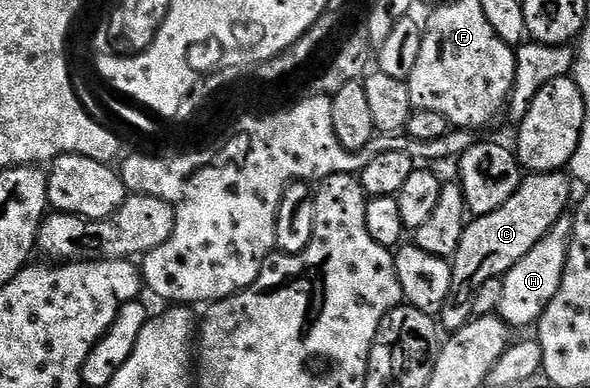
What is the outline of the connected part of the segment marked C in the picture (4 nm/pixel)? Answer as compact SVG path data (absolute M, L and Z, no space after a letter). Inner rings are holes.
M567 172L528 173L518 191L490 215L469 220L456 256L451 258L452 296L440 310L438 321L445 330L455 331L472 320L472 298L490 279L503 278L565 216L573 204L574 181ZM572 201L572 202L571 202ZM448 328L448 329L447 329Z

